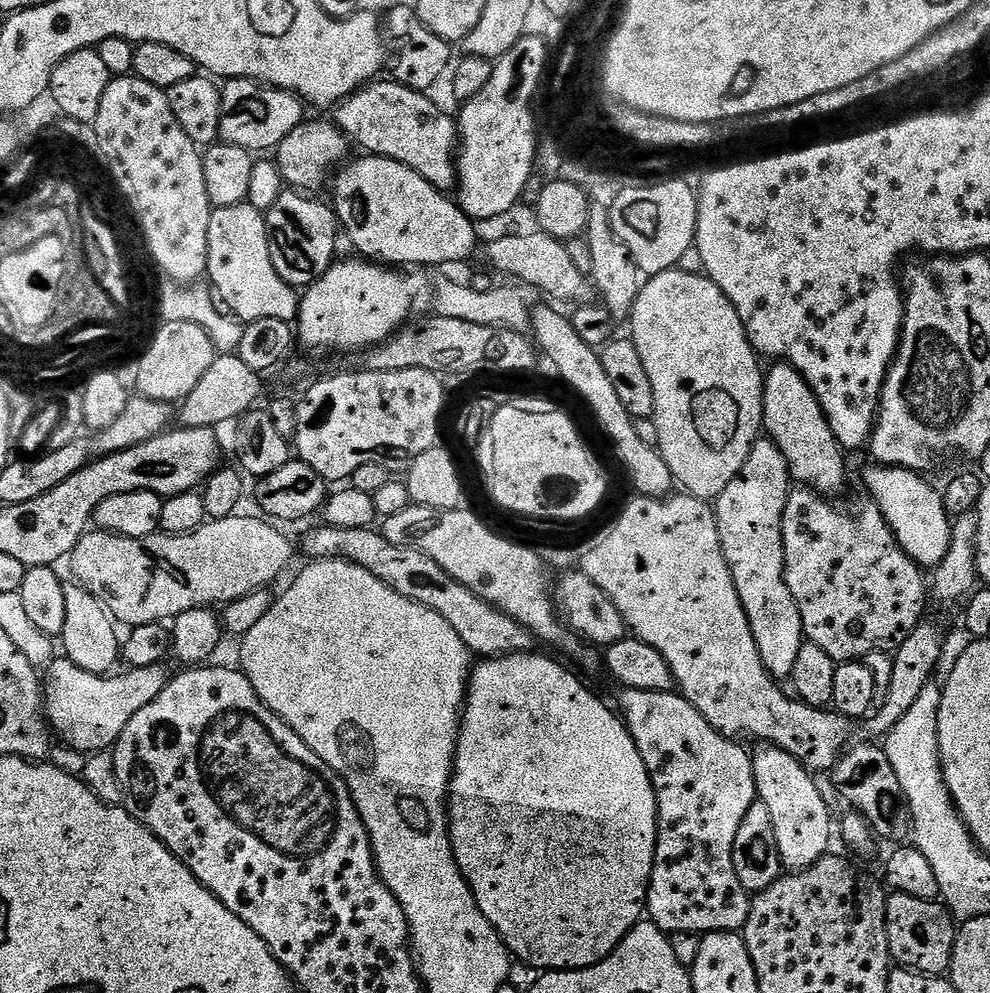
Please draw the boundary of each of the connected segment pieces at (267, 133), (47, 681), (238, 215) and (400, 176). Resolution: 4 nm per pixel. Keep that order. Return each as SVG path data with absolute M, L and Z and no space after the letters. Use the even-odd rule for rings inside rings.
M229 79L221 87L222 118L220 119L220 140L233 144L253 154L264 154L276 145L306 119L306 105L299 96L281 88L270 88L258 80Z
M67 658L53 659L42 672L44 715L51 731L57 737L60 735L67 747L85 754L111 749L122 730L130 726L130 718L134 718L142 706L150 706L150 702L166 690L174 675L173 669L168 669L166 665L161 662L141 668L129 667L121 676L99 676L82 670L82 666L74 666L74 662Z
M247 202L213 208L208 235L206 276L207 279L212 279L211 287L215 295L220 300L224 299L223 307L236 320L251 322L262 318L278 318L292 322L300 315L300 296L297 289L290 287L280 277L278 270L274 270L264 217L265 213L259 212Z
M371 154L361 157L353 164L345 163L335 173L336 185L332 188L331 200L339 227L350 236L361 257L375 258L388 266L400 266L396 264L460 264L475 254L477 225L451 195L439 192L422 178L422 174L410 170L410 166L402 166L402 162Z

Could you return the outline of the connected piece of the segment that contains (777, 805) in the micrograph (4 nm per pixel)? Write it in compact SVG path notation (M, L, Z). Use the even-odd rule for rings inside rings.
M761 743L759 747L757 752L751 753L756 794L759 803L764 804L766 810L770 810L781 865L793 873L798 873L829 855L833 809L822 798L822 794L818 794L813 773L802 762L798 762L794 754L773 744Z

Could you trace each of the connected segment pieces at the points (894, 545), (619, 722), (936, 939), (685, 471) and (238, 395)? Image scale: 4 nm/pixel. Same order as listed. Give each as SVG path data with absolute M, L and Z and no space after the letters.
M793 487L788 493L782 522L784 577L786 586L790 586L790 594L794 594L794 602L798 602L798 614L802 614L807 643L822 646L822 650L837 662L863 661L872 652L895 653L925 619L924 607L928 604L928 596L930 600L930 584L925 569L902 550L892 527L884 521L884 515L875 502L868 502L853 516L839 512L832 503L831 499L813 492L811 488Z
M535 651L515 652L509 656L493 656L484 658L473 667L472 677L468 680L468 695L464 697L464 707L460 718L460 736L456 739L456 758L452 761L452 780L448 784L448 829L450 830L450 842L454 850L454 858L458 862L458 870L466 878L470 890L474 894L474 902L478 902L478 910L486 914L486 922L494 926L494 930L502 938L502 942L508 947L509 953L516 956L524 964L529 964L536 970L551 970L553 972L569 972L575 968L589 968L598 962L605 960L609 954L626 938L626 934L633 926L639 924L646 912L648 903L648 887L652 877L654 866L654 854L656 853L656 791L650 782L650 774L646 770L646 762L642 762L642 754L634 742L634 738L628 732L628 727L623 719L615 711L612 712L571 672L563 668L556 660L548 656L536 656Z
M892 892L886 906L886 934L893 961L901 968L925 972L927 976L944 976L952 967L957 921L943 903Z
M680 271L659 272L657 276L651 277L641 287L638 298L632 303L632 315L630 317L632 332L630 332L630 338L634 342L634 346L638 346L638 355L641 356L642 362L646 365L646 375L650 378L650 386L654 386L654 406L656 408L650 419L658 426L656 447L660 449L666 466L670 466L673 481L679 487L681 484L684 487L681 489L687 495L712 502L722 494L722 490L726 490L726 486L730 486L730 482L734 482L738 470L742 470L742 462L746 462L746 458L752 452L752 447L756 445L757 439L761 435L764 426L765 373L762 368L760 372L759 362L761 363L761 361L758 359L758 353L753 350L752 343L746 338L742 318L738 318L738 310L734 310L730 298L726 298L726 294L722 294L722 290L718 290L716 283L707 274L701 274L699 271L697 271L698 273Z
M217 355L216 361L202 374L198 386L190 390L185 400L179 401L178 420L186 428L215 429L216 424L228 424L240 419L253 407L260 396L261 373L250 370L235 355Z

